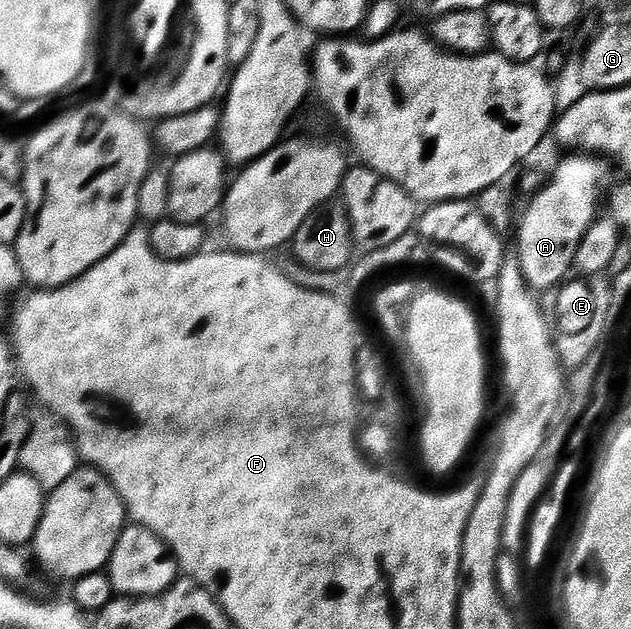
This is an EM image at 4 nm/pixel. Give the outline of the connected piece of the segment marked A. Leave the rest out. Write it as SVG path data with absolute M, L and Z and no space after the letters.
M568 156L568 159L553 172L552 178L550 174L544 185L531 195L529 202L532 203L525 208L524 215L522 213L519 215L518 229L514 234L514 237L516 236L516 254L520 257L520 270L524 273L525 280L533 286L533 288L531 287L533 291L548 289L551 291L569 277L568 269L570 271L573 269L578 248L588 229L597 220L598 211L596 209L602 206L602 195L609 185L607 165L609 166L607 161L596 156Z

